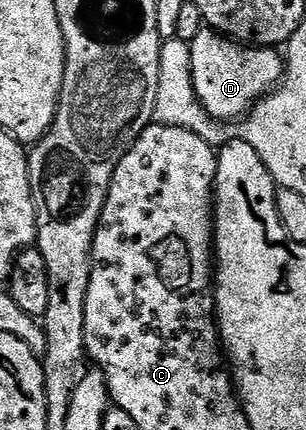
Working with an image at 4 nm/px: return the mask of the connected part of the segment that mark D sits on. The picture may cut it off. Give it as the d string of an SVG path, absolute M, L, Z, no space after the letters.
M201 28L197 32L197 36L191 39L189 49L191 51L189 71L191 84L195 90L195 97L198 98L200 106L215 120L235 118L238 114L243 113L243 115L246 115L251 107L280 81L285 69L284 55L278 49L248 46L233 42L230 38L216 34L210 28Z

